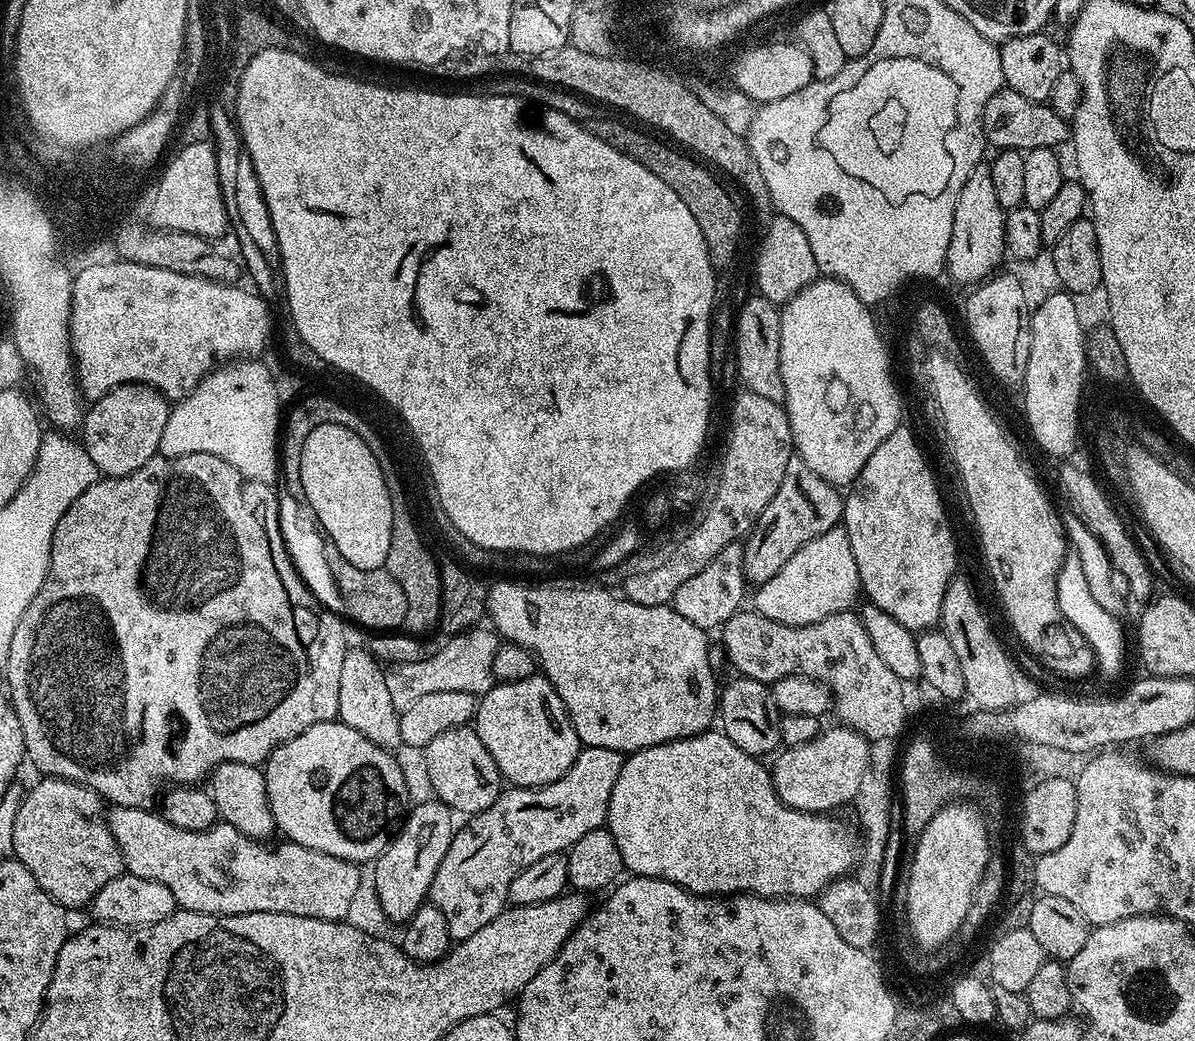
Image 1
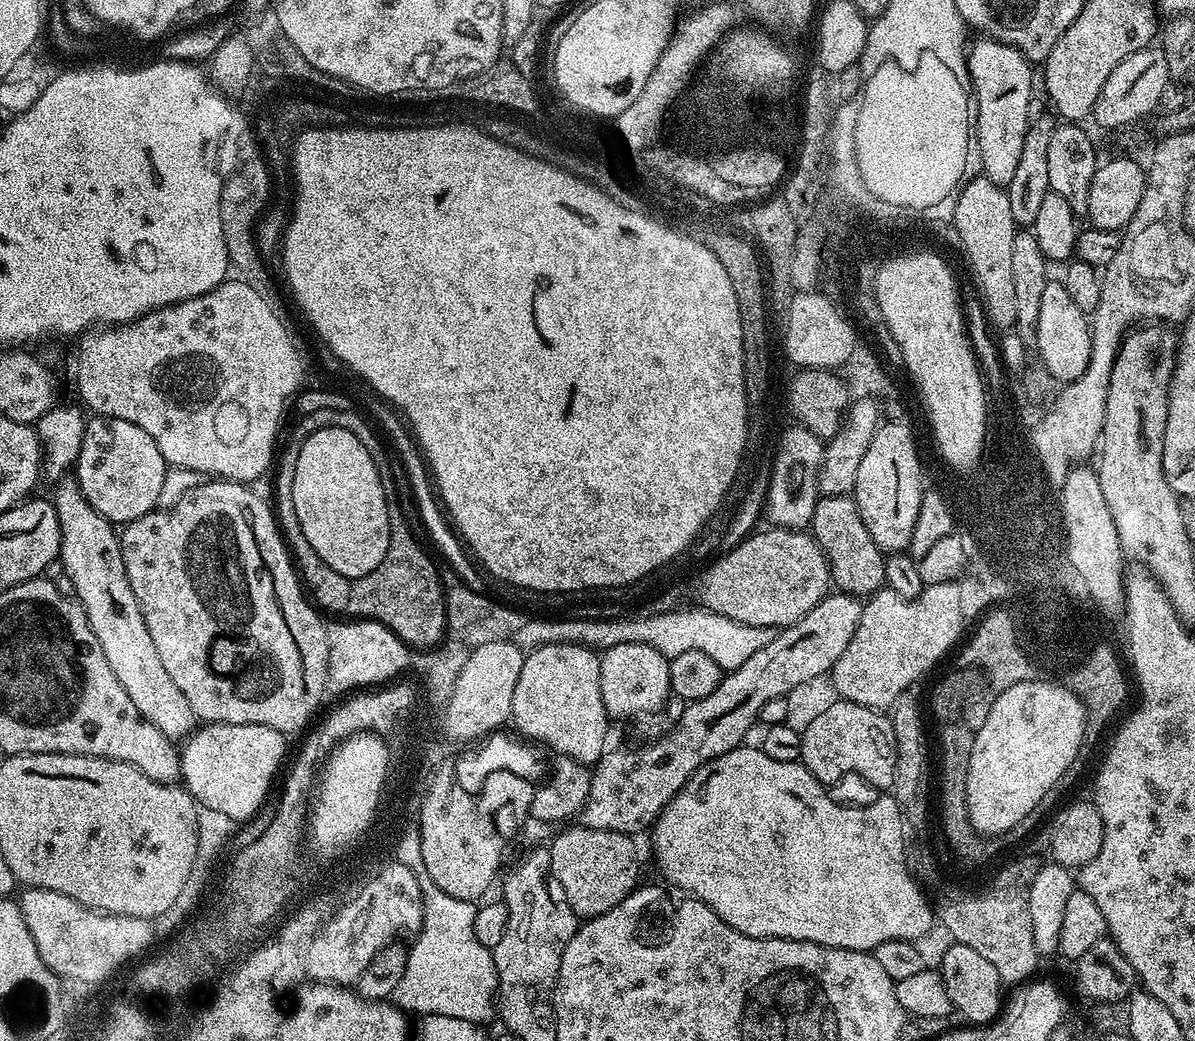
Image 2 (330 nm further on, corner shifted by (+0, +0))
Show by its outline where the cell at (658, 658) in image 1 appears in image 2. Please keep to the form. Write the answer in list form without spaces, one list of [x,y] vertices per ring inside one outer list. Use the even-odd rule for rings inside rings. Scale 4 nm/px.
[[[623,644],[603,649],[600,656],[600,685],[602,702],[609,717],[632,716],[639,718],[659,712],[670,699],[669,657],[658,654],[654,646]]]

